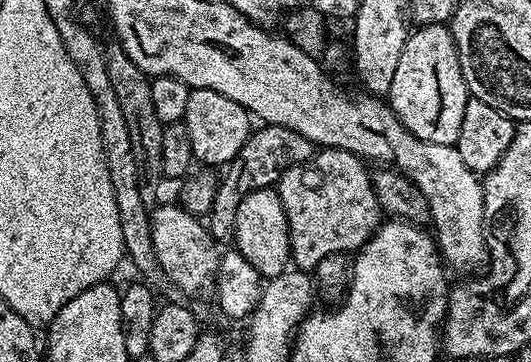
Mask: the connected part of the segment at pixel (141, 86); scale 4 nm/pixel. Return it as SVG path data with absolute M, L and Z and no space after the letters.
M118 44L108 45L105 50L107 56L107 71L109 80L113 80L113 92L117 96L117 104L125 116L125 124L129 132L129 141L133 143L133 160L137 160L137 184L141 188L141 200L151 208L160 201L159 182L163 178L161 164L161 136L163 122L157 120L157 112L153 112L151 95L151 78L144 70L137 68L133 60Z

